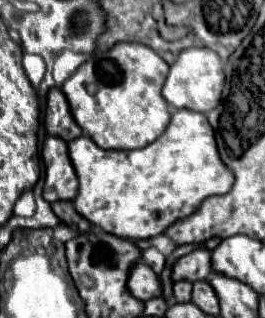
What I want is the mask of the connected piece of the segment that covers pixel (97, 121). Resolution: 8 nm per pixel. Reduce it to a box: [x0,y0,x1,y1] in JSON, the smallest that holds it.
[62,43,170,149]

